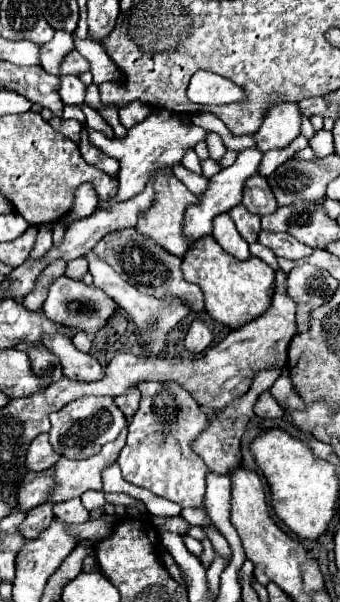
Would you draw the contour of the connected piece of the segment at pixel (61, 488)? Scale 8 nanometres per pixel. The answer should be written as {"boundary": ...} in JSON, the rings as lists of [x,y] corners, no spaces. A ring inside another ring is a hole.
{"boundary":[[[126,428],[110,444],[104,444],[102,450],[86,460],[68,460],[60,458],[54,464],[54,488],[48,496],[48,502],[66,502],[70,498],[82,496],[88,490],[102,490],[102,468],[116,462],[120,450],[126,444]]]}

